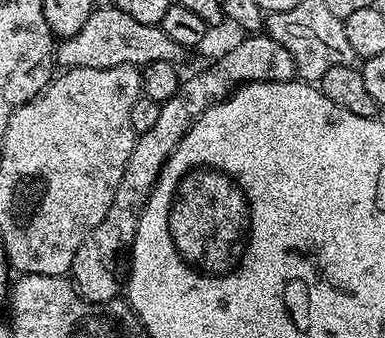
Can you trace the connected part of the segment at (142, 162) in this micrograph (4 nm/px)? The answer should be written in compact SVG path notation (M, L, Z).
M251 33L240 43L235 43L212 67L199 71L180 82L177 93L169 97L169 101L160 103L157 122L146 133L137 136L133 145L133 153L129 153L129 161L125 161L125 173L121 173L121 181L115 186L113 205L109 205L109 213L105 213L105 221L97 225L81 241L77 253L73 257L73 265L69 278L83 298L91 303L108 303L121 291L121 275L119 279L119 254L126 252L133 245L139 218L143 206L147 204L149 193L155 187L157 177L165 165L165 161L177 149L181 137L214 103L220 103L235 88L244 83L289 83L296 78L295 62L285 45L273 41L266 33Z

